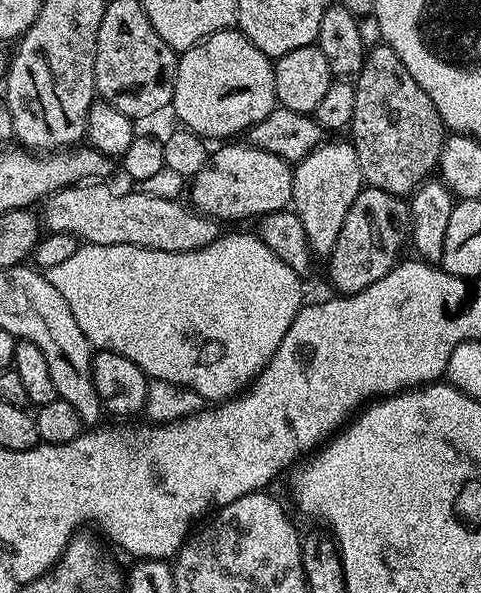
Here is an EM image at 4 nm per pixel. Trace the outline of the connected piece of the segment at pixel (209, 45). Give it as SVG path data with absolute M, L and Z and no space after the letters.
M236 28L212 33L178 56L171 113L203 138L236 138L236 133L244 134L259 119L267 119L277 105L273 67L271 58Z

